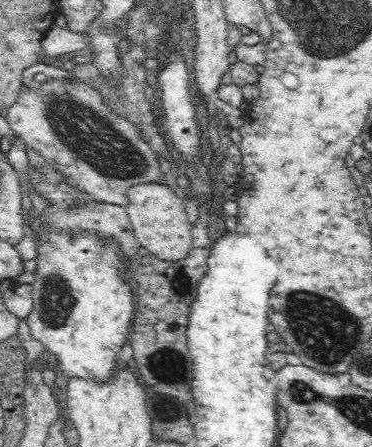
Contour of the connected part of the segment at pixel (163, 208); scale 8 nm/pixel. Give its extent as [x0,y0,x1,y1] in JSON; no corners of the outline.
[124,183,193,261]

